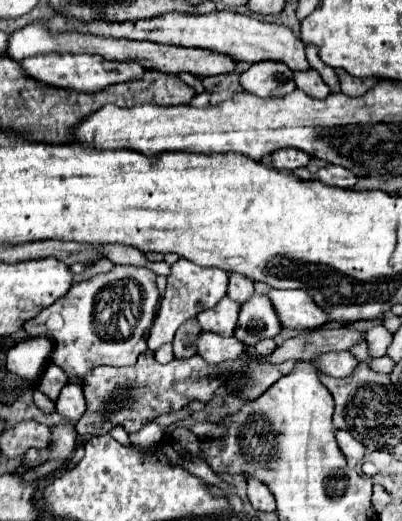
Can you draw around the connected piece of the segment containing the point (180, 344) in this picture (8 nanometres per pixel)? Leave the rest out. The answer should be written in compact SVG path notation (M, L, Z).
M195 318L183 322L183 326L179 326L175 340L173 340L173 352L175 358L189 358L195 354L195 340L201 336L201 328L199 322Z

